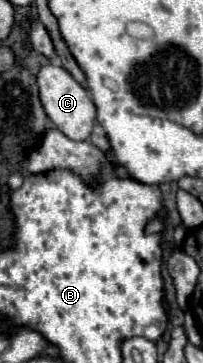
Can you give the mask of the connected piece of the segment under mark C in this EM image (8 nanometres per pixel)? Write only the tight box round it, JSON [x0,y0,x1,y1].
[36,63,96,141]

